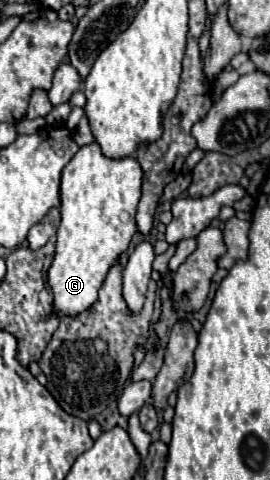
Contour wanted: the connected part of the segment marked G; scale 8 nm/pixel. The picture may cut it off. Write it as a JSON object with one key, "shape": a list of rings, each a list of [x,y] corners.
{"shape":[[[97,142],[81,146],[71,162],[63,168],[61,176],[61,222],[57,228],[57,250],[49,268],[49,286],[55,296],[57,314],[79,314],[97,302],[97,290],[101,288],[107,270],[127,250],[133,234],[137,232],[137,202],[141,196],[143,170],[133,156],[107,158]]]}

